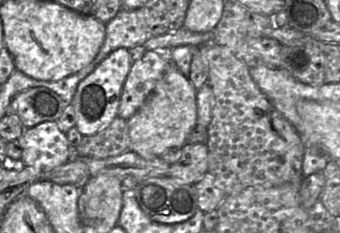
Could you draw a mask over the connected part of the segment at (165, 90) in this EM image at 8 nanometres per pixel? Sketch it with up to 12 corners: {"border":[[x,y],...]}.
{"border":[[170,63],[129,119],[129,150],[182,148],[197,89]]}

